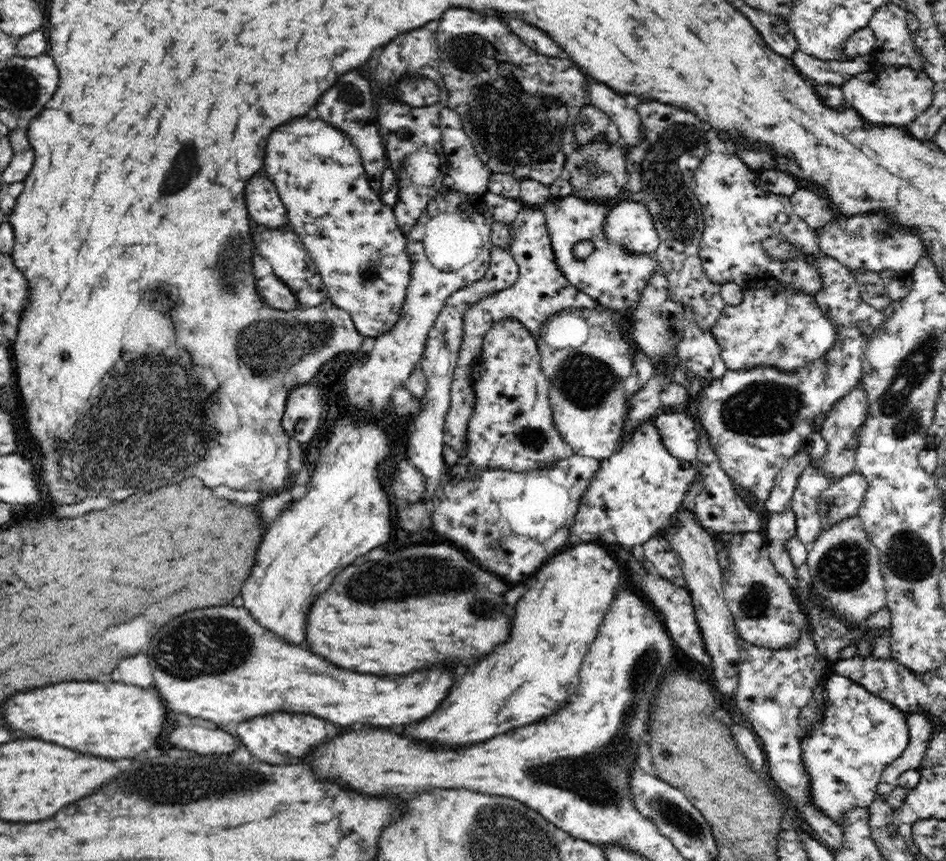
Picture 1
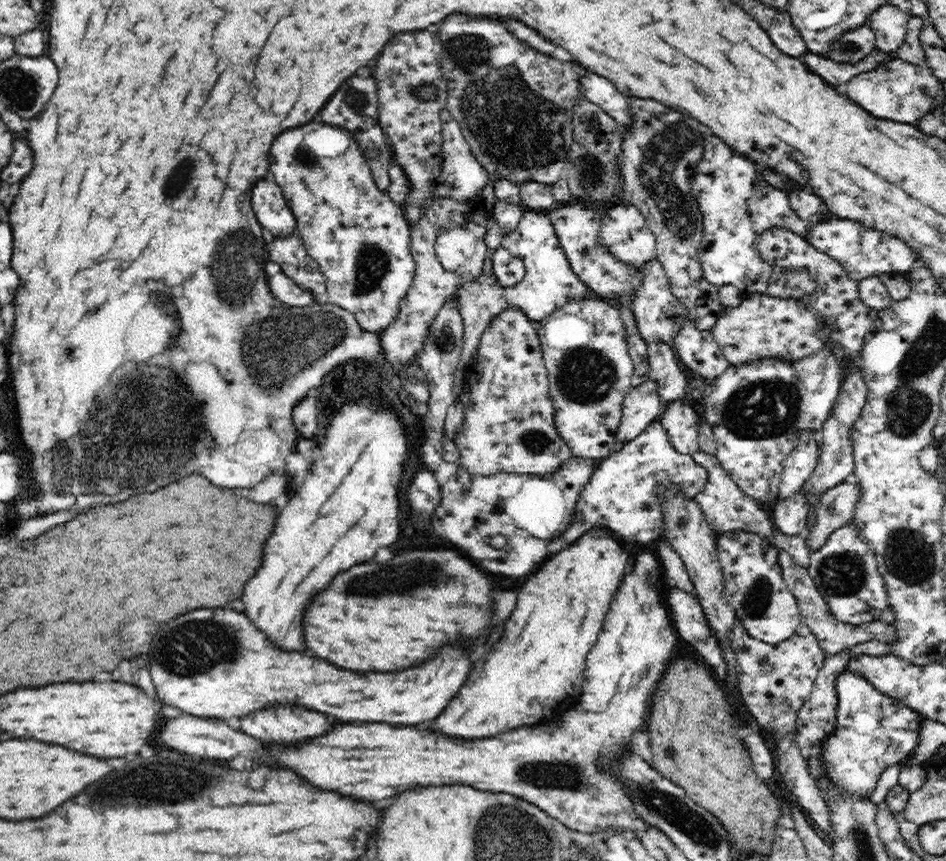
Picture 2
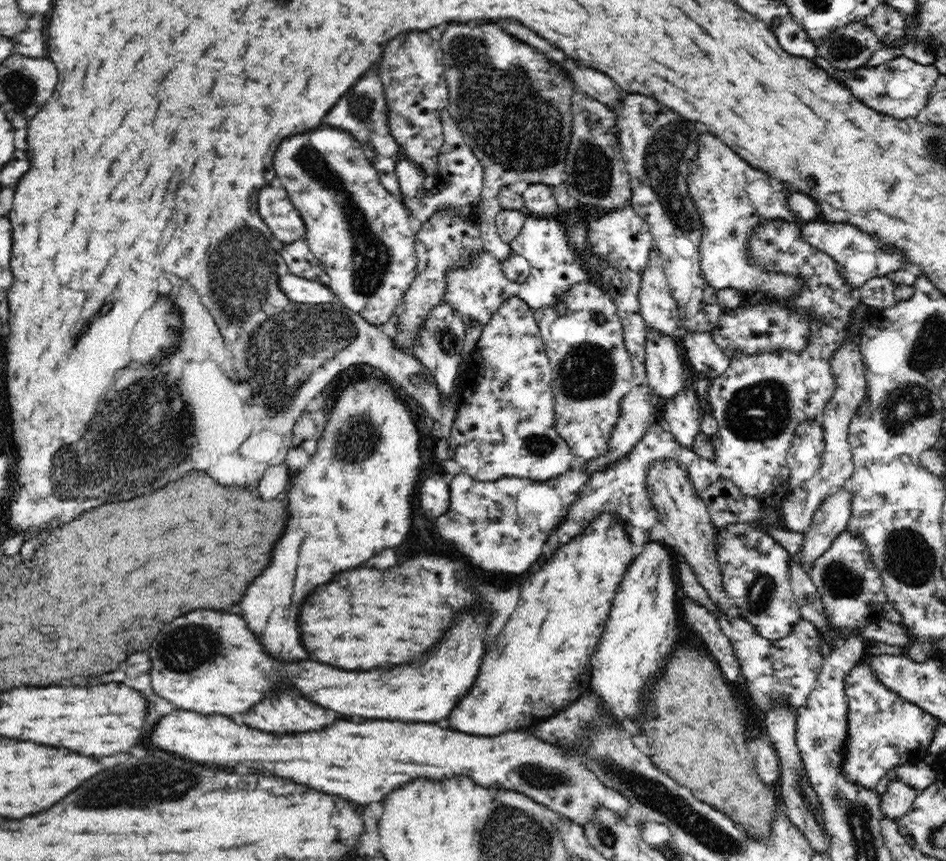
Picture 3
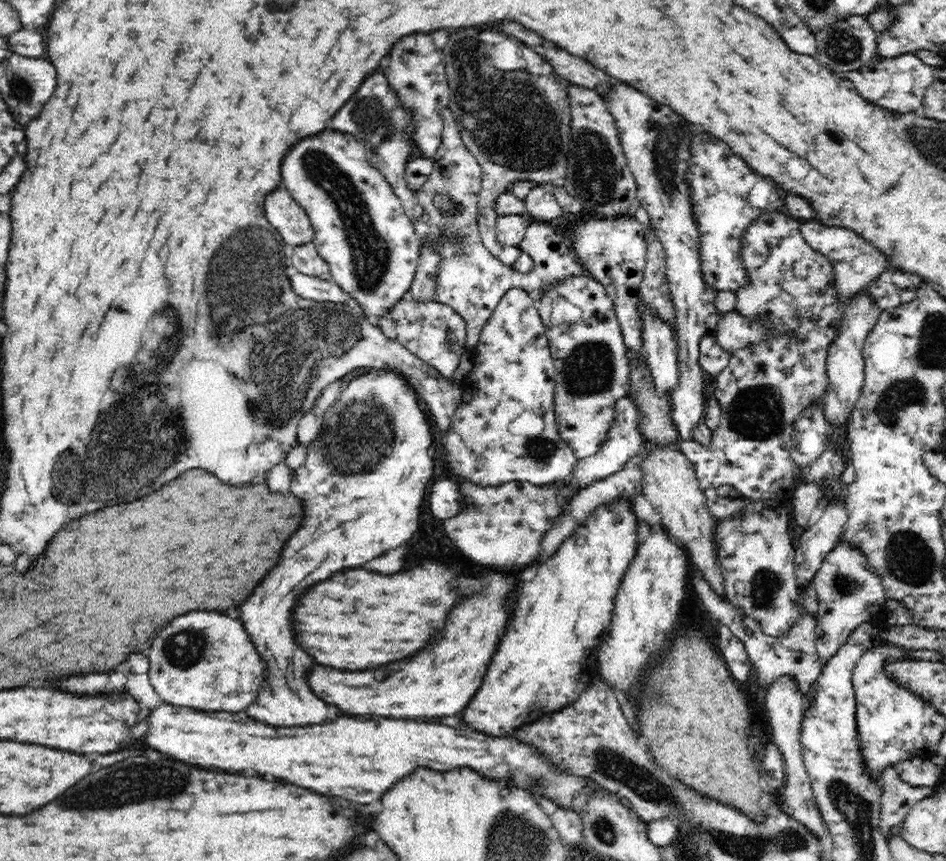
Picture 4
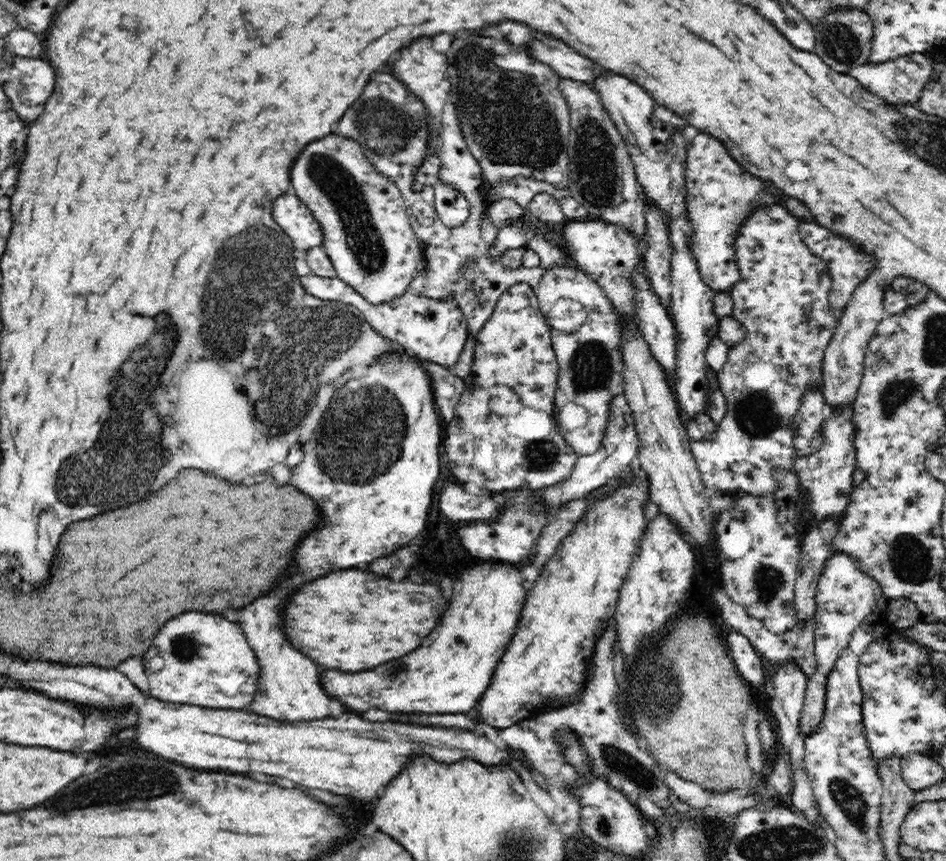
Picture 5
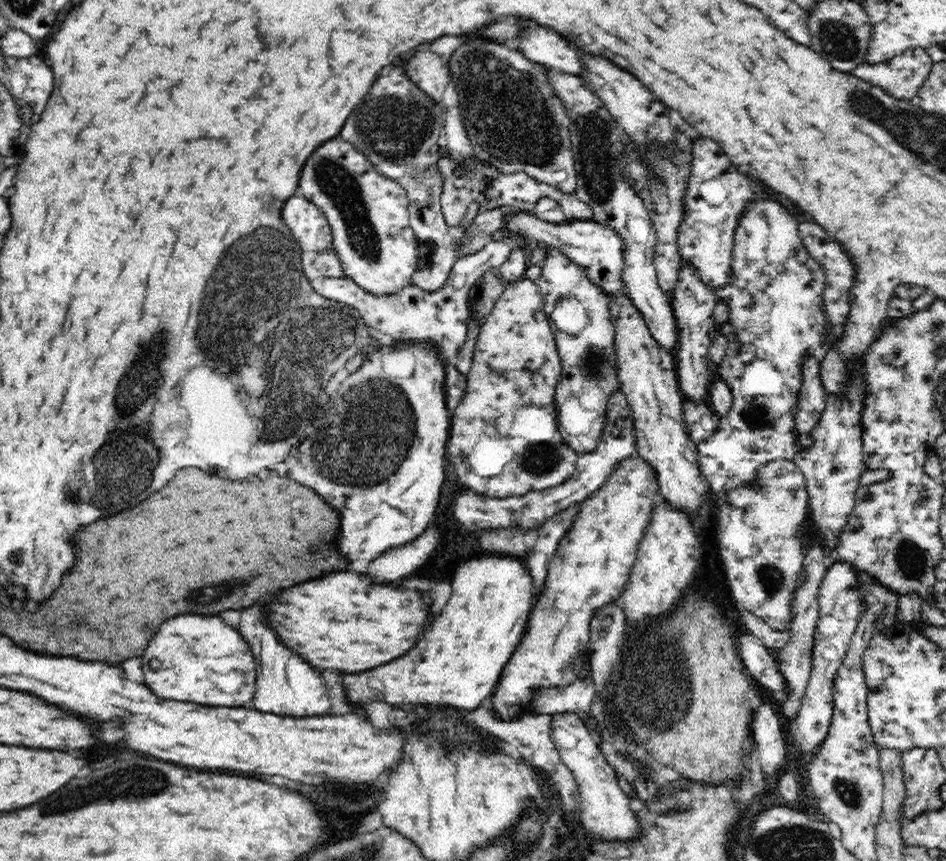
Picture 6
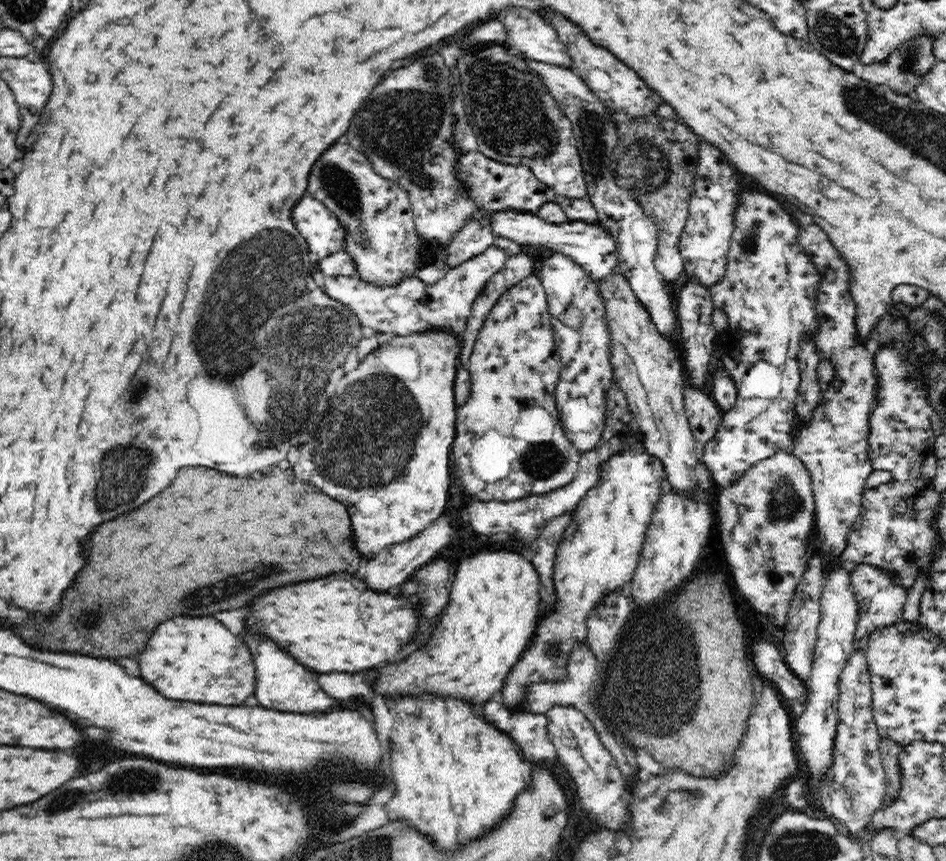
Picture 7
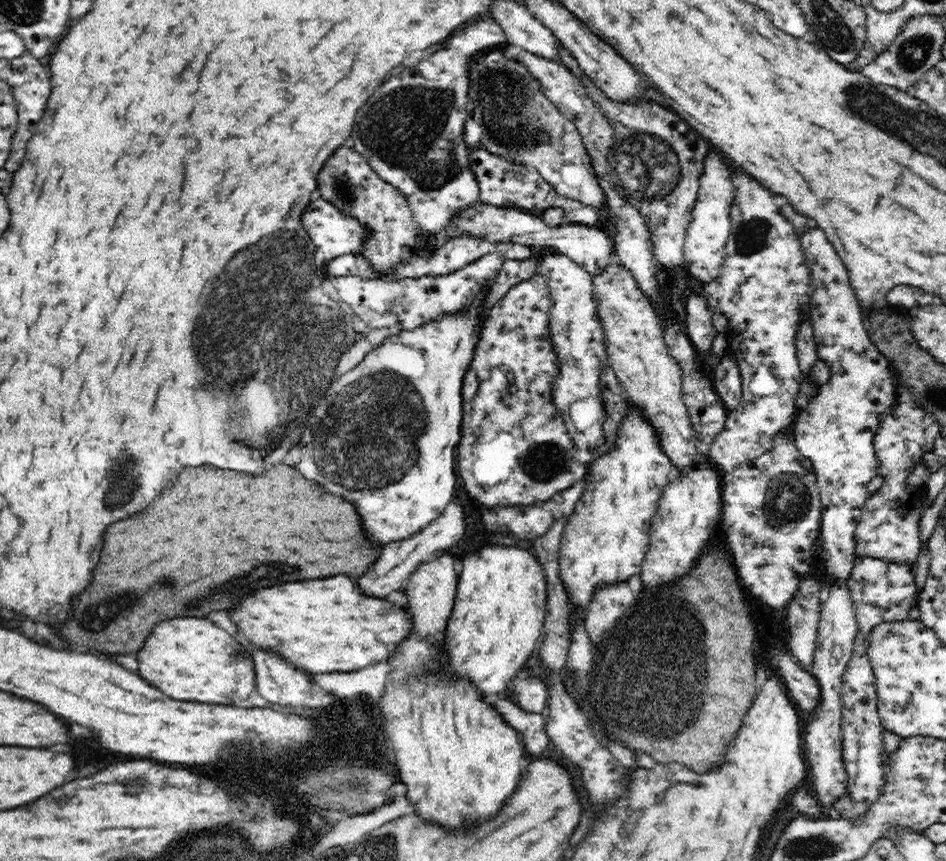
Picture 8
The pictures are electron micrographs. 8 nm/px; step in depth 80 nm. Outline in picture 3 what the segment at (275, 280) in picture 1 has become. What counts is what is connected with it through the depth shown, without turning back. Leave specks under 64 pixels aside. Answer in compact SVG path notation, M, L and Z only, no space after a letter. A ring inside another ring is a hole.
M282 257L276 260L279 284L292 301L302 303L334 303L337 298L332 294L328 283L300 278L289 271Z

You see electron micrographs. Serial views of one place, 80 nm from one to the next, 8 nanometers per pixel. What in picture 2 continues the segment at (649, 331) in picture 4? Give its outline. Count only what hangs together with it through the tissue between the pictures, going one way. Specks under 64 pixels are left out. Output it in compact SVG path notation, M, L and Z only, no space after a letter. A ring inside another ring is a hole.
M659 341L647 344L647 353L648 378L656 381L656 391L661 402L670 403L688 394L688 375L678 367L670 344Z

